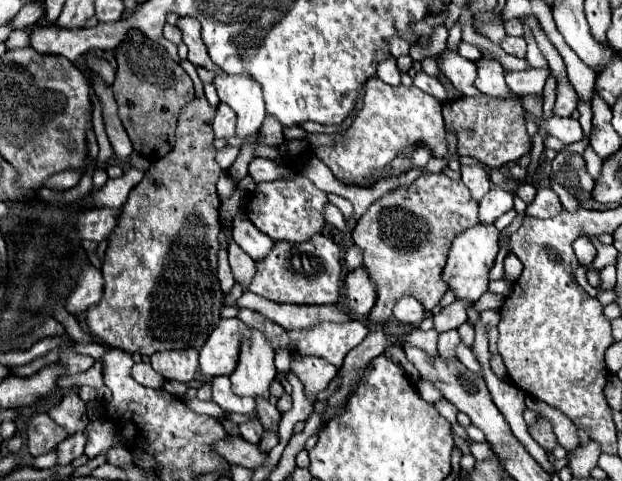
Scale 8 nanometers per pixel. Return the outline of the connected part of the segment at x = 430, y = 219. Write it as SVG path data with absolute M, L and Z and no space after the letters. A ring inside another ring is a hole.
M422 173L410 185L388 191L384 197L374 201L360 217L354 227L352 241L364 251L364 267L370 271L370 277L376 283L378 301L372 309L372 331L362 341L362 345L356 345L344 357L344 363L336 373L336 377L340 377L340 387L326 399L326 409L320 413L322 421L328 421L334 409L346 401L352 389L352 381L360 375L360 371L374 357L382 355L388 349L388 339L380 325L390 317L394 303L400 297L412 295L426 309L438 305L448 289L442 281L442 271L450 245L458 233L464 233L466 229L470 229L470 225L478 223L476 217L478 203L470 197L466 185L462 181L450 179L446 173Z

